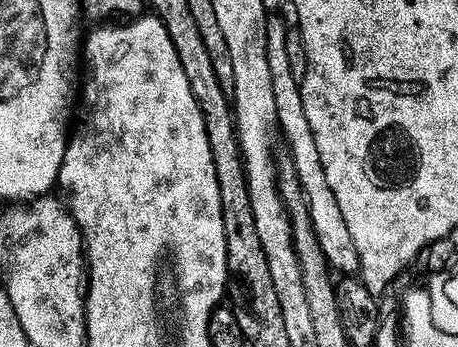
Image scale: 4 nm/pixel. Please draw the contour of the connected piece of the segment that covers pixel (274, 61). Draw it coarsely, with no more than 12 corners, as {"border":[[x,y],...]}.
{"border":[[267,20],[275,116],[291,149],[325,261],[358,273],[359,257],[291,71],[287,30]]}

